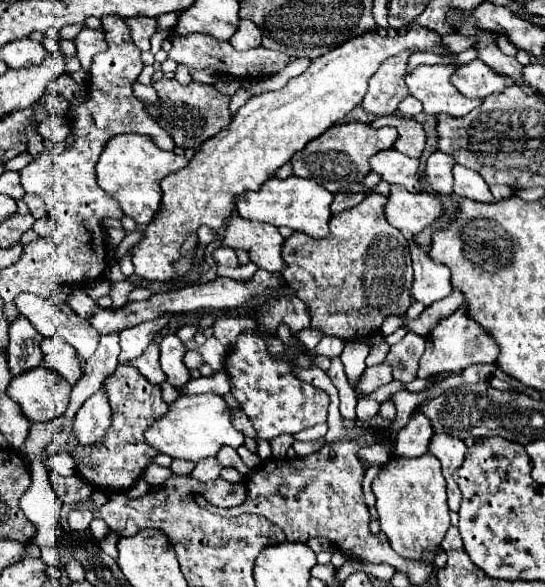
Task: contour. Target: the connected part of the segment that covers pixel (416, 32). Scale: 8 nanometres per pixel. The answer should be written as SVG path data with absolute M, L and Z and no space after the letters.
M412 25L404 35L381 36L377 32L367 32L343 42L337 50L327 52L325 56L319 56L311 62L311 66L297 78L289 80L285 88L279 92L265 92L259 96L253 96L245 106L241 106L235 112L235 118L231 120L229 128L225 132L219 132L213 136L209 142L201 146L201 150L191 158L187 168L181 172L169 174L161 182L161 190L165 188L165 204L161 200L161 208L151 224L145 228L145 238L133 246L133 264L135 264L135 274L145 278L145 280L173 280L175 278L175 264L179 258L185 258L195 246L197 246L197 228L199 226L209 226L211 230L219 230L227 218L233 212L233 196L247 192L247 190L257 190L261 184L273 176L273 172L283 166L285 162L291 160L293 152L301 150L309 140L315 136L323 134L329 126L339 122L345 114L349 114L357 104L361 104L363 96L367 94L367 82L369 78L381 68L381 64L397 56L403 50L411 52L429 52L437 56L455 56L449 48L441 44L441 36L429 28Z

